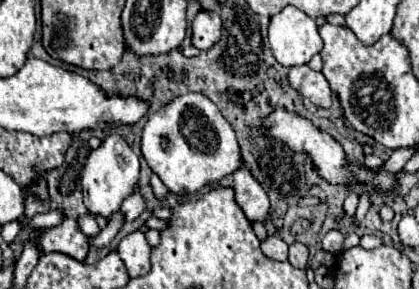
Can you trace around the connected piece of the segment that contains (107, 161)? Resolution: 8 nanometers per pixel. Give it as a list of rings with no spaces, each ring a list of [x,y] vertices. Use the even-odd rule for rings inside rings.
[[[110,135],[104,139],[102,147],[94,149],[82,171],[82,193],[84,205],[90,215],[100,215],[110,219],[122,205],[122,201],[134,193],[140,175],[138,155],[128,147],[120,135]]]

